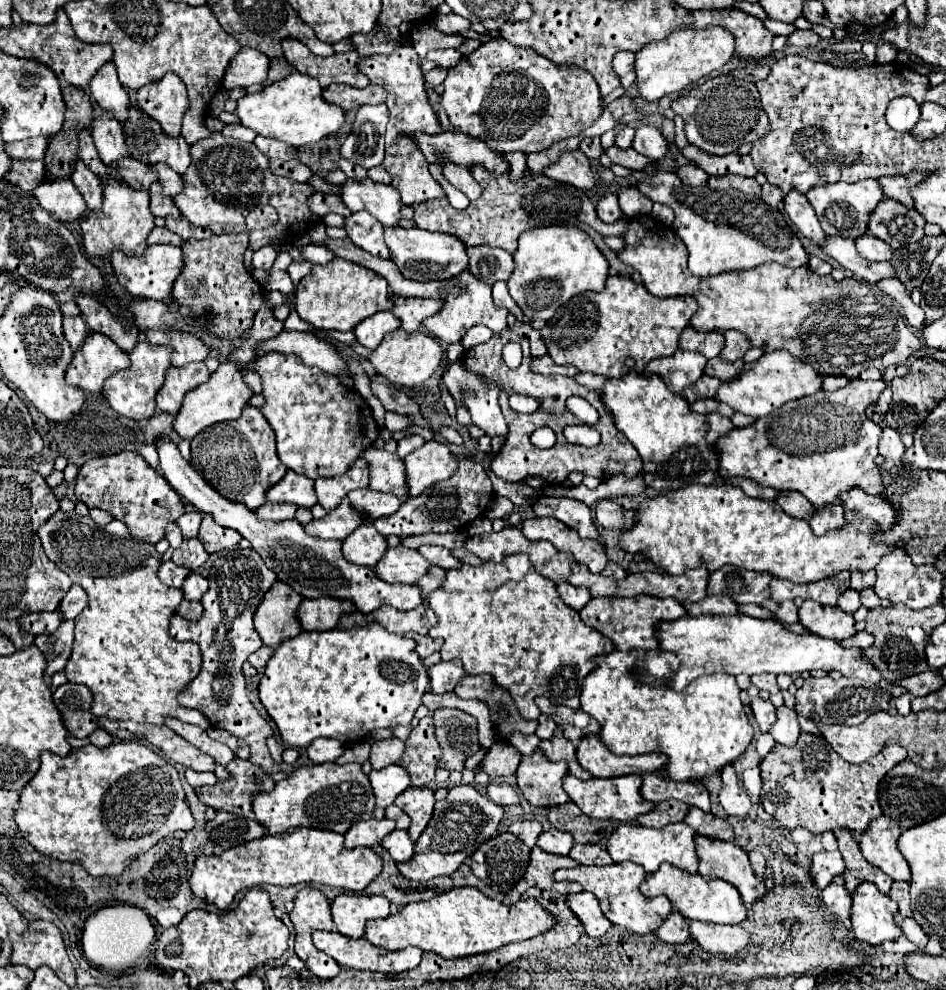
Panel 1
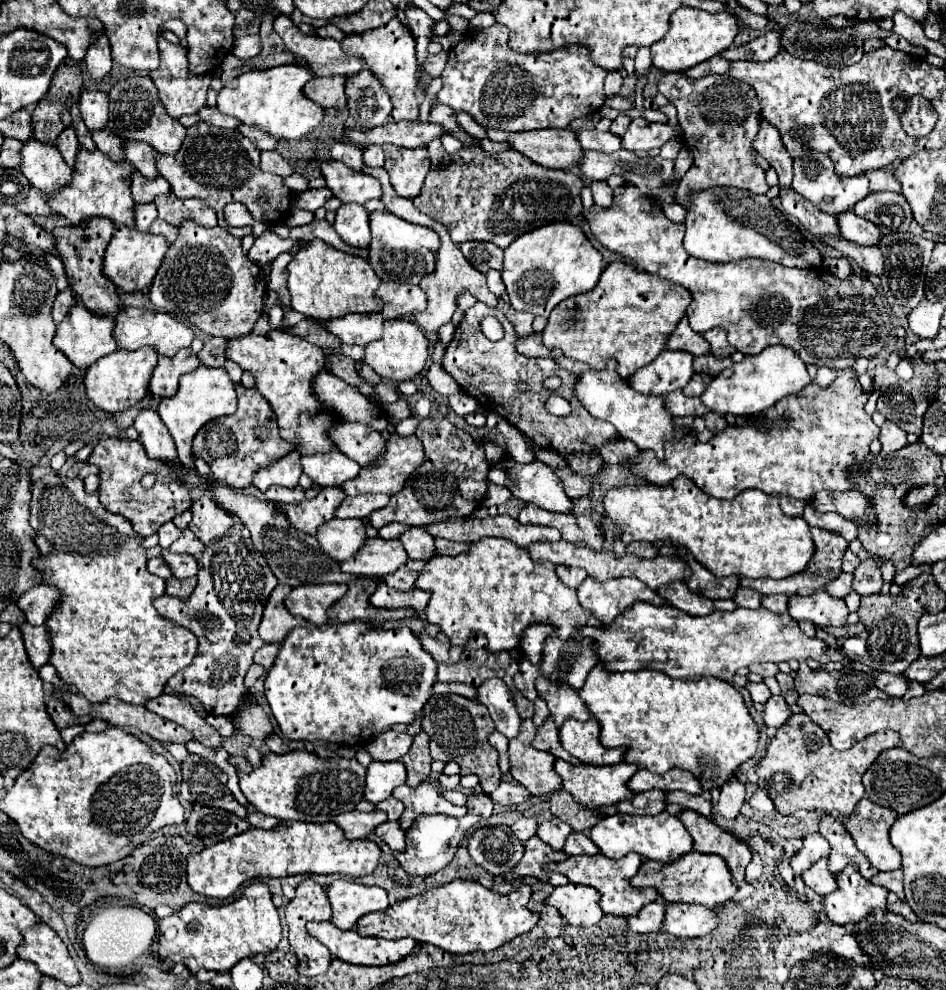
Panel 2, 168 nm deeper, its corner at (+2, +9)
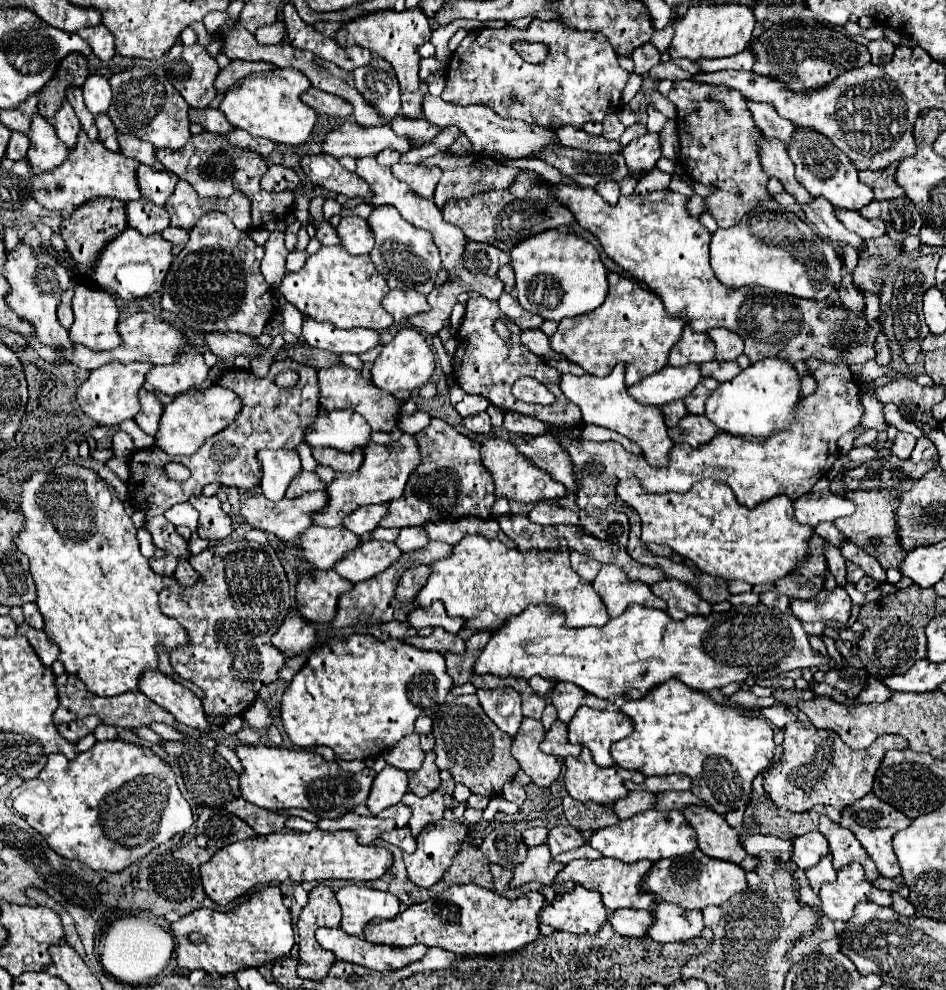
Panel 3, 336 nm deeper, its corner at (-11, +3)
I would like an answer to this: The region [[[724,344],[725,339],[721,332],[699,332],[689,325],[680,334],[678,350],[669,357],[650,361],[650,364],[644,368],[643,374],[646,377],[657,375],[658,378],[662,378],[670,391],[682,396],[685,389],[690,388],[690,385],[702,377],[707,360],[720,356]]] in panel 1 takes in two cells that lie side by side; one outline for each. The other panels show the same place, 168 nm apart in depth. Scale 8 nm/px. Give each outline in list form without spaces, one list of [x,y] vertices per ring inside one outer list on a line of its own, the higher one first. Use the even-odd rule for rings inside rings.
[[[690,325],[682,330],[678,340],[679,349],[699,353],[707,360],[720,356],[724,344],[725,339],[721,332],[699,332]]]
[[[678,348],[669,357],[650,361],[643,374],[646,377],[657,375],[658,378],[662,378],[670,391],[682,396],[685,389],[690,388],[690,385],[702,377],[706,362],[706,357],[699,353]]]

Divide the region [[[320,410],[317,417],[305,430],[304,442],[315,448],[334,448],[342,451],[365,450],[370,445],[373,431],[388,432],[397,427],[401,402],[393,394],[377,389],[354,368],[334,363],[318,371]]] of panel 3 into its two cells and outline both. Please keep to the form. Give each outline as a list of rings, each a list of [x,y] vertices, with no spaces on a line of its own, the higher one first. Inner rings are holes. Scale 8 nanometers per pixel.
[[[334,363],[330,367],[320,368],[318,371],[320,388],[320,408],[325,410],[349,409],[360,414],[373,431],[388,432],[397,427],[401,413],[401,402],[393,394],[377,389],[373,383],[364,378],[354,368]]]
[[[320,408],[317,417],[310,426],[305,430],[304,442],[309,444],[312,449],[315,448],[334,448],[342,451],[365,450],[370,445],[370,435],[372,428],[360,416],[349,409],[325,410]]]

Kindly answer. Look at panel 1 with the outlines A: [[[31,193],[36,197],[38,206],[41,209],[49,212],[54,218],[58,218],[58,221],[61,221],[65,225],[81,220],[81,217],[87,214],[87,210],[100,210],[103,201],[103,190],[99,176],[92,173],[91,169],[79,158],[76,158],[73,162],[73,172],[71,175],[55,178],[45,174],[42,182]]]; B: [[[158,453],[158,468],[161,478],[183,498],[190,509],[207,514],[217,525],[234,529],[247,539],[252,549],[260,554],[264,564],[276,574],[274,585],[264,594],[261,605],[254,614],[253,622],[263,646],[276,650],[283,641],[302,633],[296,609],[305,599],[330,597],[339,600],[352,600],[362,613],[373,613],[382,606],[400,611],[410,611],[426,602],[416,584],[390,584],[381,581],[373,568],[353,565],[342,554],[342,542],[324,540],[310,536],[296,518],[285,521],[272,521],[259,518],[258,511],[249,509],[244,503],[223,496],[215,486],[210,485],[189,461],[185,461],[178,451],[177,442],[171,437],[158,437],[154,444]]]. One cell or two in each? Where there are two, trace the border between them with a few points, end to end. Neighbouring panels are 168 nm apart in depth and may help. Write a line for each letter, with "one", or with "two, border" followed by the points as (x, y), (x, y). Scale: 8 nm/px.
A: two, border (68, 176), (83, 198), (87, 209)
B: two, border (276, 580), (285, 582), (302, 598)

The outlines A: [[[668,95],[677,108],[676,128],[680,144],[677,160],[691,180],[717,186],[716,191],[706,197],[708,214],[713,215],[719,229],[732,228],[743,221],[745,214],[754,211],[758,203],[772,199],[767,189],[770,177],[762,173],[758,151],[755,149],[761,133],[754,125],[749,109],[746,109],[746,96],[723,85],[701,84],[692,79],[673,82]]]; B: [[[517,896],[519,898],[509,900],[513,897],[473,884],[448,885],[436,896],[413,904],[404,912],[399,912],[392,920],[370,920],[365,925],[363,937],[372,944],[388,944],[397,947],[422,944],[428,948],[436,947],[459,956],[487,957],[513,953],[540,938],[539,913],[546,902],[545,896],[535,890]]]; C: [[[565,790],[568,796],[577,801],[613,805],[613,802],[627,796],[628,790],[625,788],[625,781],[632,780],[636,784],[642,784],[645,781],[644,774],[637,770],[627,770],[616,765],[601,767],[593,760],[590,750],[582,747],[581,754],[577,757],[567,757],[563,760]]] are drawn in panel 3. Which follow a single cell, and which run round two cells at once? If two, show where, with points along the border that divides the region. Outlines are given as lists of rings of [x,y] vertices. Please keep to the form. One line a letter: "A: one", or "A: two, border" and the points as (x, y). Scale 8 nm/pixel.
A: one
B: one
C: one

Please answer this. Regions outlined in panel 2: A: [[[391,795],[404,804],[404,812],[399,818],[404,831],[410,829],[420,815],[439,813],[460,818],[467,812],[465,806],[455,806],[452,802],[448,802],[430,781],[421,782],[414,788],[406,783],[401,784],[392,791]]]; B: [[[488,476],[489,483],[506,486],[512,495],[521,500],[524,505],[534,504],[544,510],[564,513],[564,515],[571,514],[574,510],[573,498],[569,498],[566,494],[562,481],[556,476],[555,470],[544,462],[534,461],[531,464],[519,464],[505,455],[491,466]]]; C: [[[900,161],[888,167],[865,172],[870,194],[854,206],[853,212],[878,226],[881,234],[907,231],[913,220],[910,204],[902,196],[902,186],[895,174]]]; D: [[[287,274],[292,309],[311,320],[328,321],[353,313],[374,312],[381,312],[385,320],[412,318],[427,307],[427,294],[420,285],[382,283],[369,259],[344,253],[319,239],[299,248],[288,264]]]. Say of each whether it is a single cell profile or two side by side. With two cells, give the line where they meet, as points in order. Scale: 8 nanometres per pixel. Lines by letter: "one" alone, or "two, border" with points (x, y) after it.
A: one
B: one
C: two, border (871, 192), (888, 190), (900, 193)
D: two, border (381, 282), (375, 292), (382, 300), (381, 311)

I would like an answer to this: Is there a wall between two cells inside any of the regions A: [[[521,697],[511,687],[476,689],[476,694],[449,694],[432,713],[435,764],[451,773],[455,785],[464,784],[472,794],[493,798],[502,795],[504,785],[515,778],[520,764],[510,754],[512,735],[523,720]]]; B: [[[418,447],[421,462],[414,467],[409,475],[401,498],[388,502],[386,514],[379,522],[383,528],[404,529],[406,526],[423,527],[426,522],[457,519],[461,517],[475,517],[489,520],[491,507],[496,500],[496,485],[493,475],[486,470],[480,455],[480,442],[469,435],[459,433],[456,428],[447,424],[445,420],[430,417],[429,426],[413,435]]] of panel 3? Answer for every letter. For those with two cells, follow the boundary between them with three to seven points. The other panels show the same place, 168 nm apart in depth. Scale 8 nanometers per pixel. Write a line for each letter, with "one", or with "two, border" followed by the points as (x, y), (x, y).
A: two, border (476, 694), (478, 703), (484, 713), (498, 728), (511, 736)
B: one

